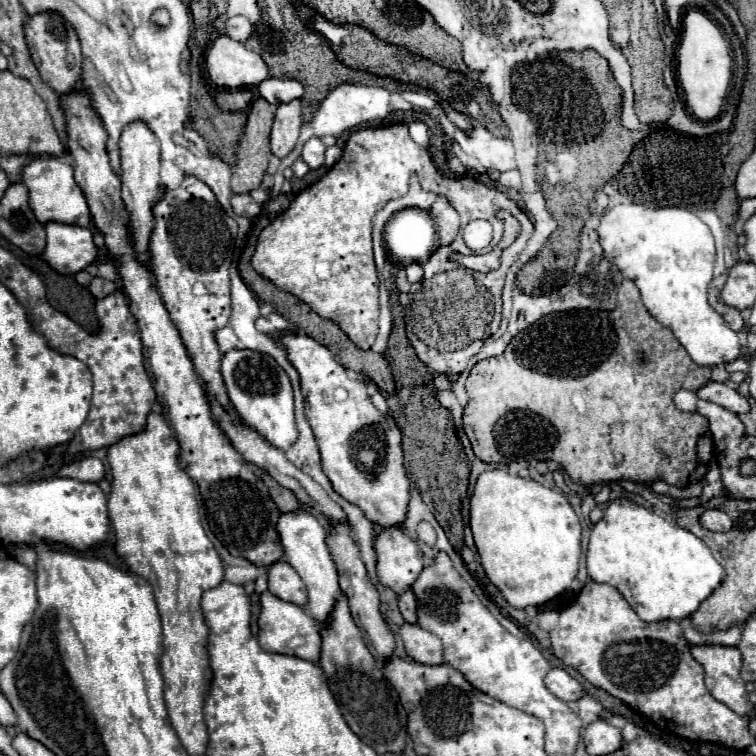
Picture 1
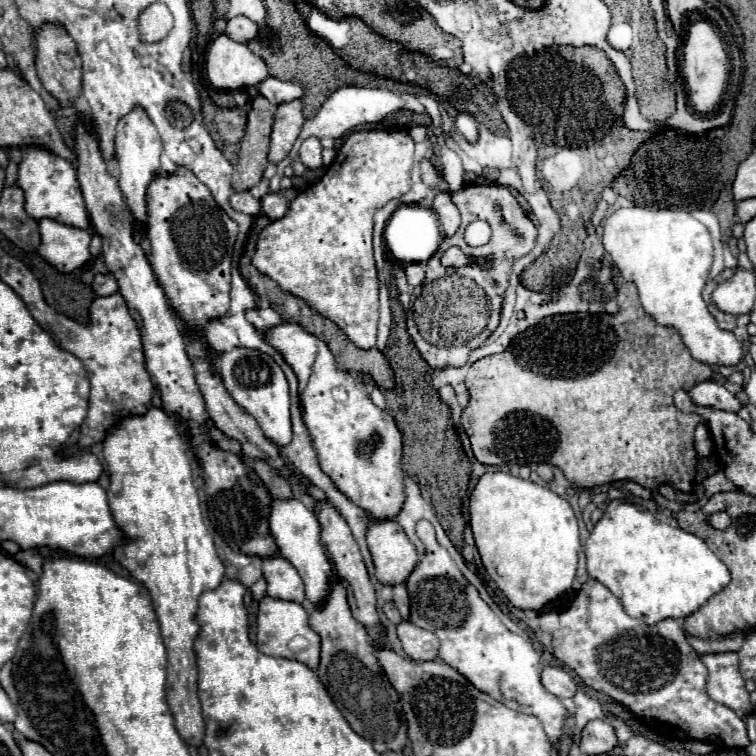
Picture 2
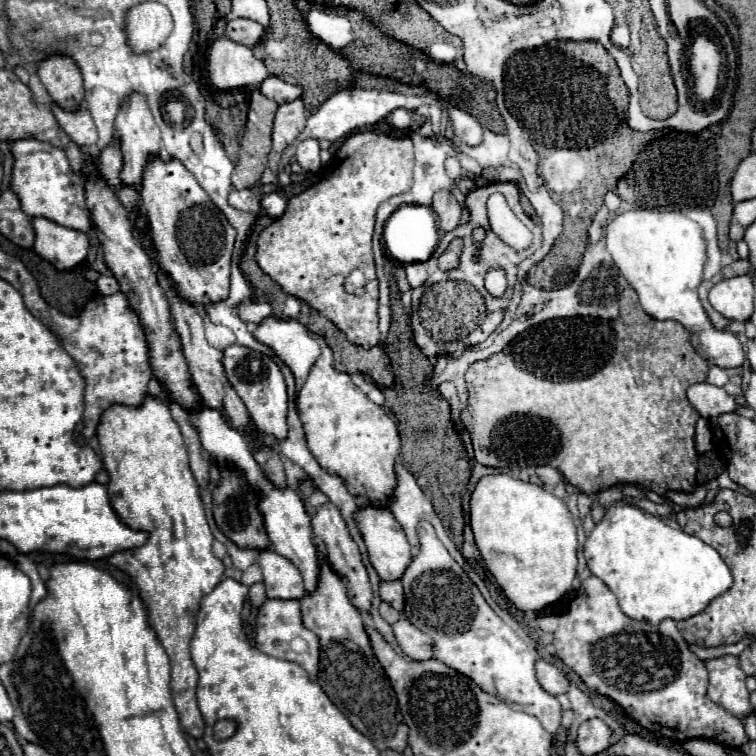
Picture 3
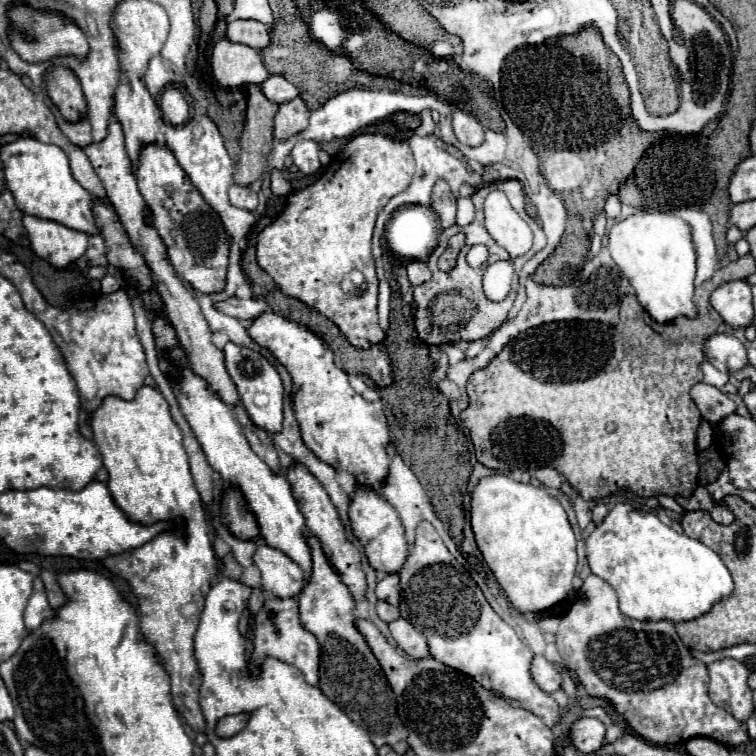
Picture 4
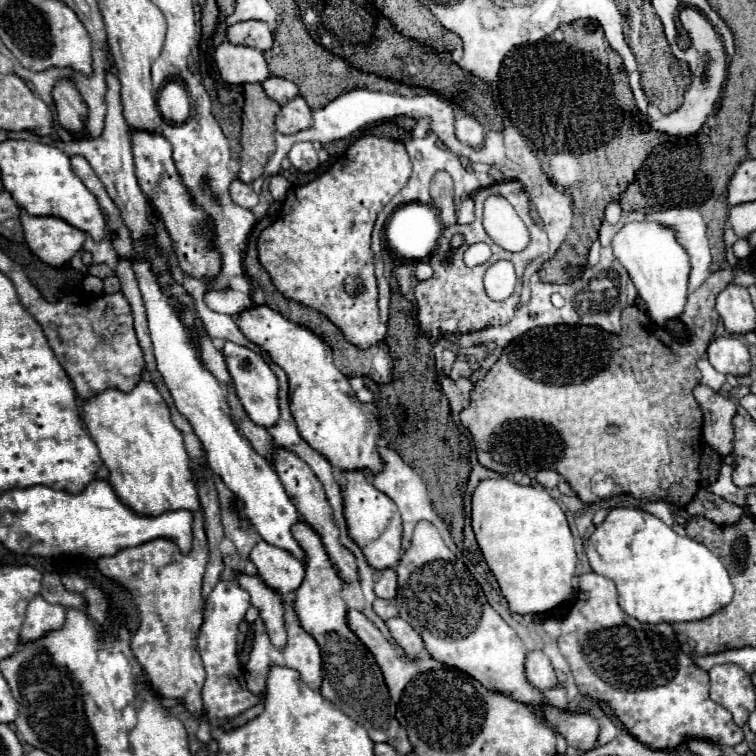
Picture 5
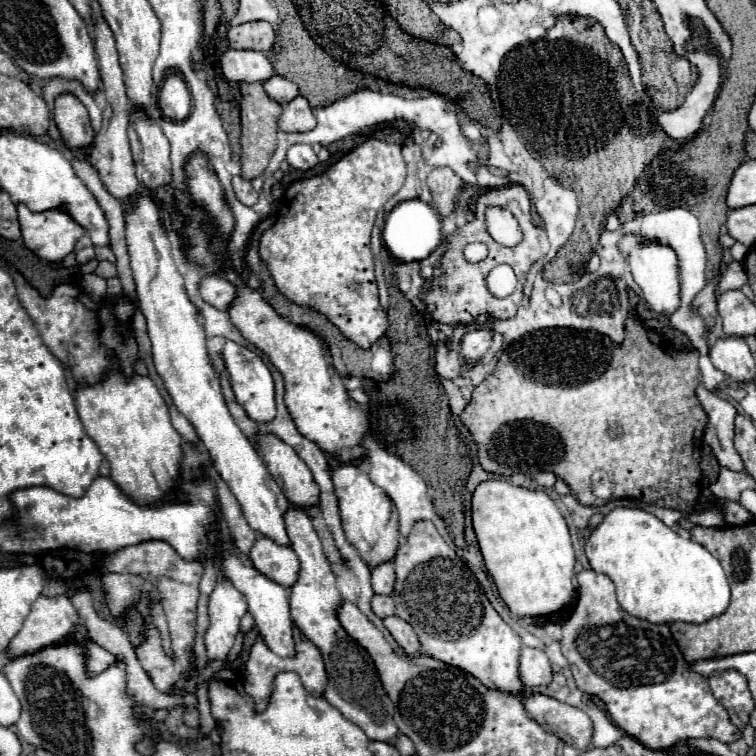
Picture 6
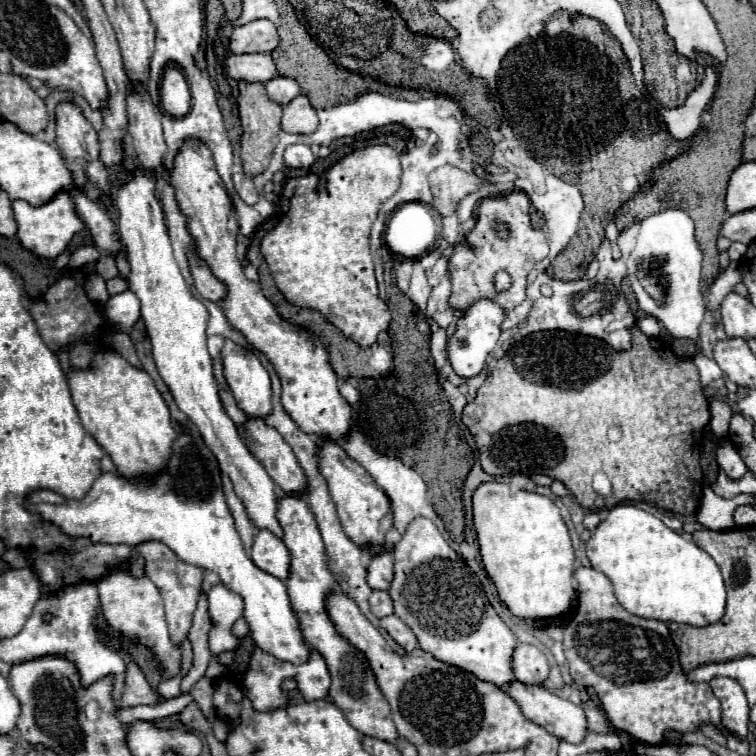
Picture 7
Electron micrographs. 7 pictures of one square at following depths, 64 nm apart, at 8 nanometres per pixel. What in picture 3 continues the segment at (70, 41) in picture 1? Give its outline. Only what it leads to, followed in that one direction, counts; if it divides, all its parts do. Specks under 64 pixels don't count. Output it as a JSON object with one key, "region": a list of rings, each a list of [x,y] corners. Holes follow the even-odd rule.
{"region":[[[54,54],[44,58],[38,66],[38,78],[46,86],[52,100],[64,110],[76,110],[84,98],[80,68],[70,56]]]}

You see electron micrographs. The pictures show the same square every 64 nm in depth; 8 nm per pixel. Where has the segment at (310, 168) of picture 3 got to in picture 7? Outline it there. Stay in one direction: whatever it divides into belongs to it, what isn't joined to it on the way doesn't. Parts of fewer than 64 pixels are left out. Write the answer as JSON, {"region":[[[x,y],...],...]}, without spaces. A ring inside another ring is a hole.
{"region":[[[292,144],[284,152],[284,162],[292,168],[310,168],[316,162],[316,158],[306,144]]]}

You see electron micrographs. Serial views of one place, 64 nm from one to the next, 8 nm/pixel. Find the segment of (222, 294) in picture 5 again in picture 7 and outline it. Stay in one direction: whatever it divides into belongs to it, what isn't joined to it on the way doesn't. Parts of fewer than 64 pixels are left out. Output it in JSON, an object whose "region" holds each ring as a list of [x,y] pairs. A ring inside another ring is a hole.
{"region":[[[196,256],[190,258],[190,266],[192,266],[194,286],[196,286],[198,294],[204,300],[210,300],[210,302],[224,300],[224,296],[228,294],[226,284],[222,280],[216,280],[216,276],[212,276],[212,272],[210,272],[210,268],[206,264],[198,264]]]}

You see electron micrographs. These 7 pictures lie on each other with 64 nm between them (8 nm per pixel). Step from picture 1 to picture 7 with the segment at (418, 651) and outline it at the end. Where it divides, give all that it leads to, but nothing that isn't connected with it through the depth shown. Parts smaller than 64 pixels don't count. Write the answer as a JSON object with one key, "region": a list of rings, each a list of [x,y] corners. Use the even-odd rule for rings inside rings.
{"region":[[[386,616],[380,620],[380,626],[386,628],[386,632],[406,650],[406,652],[412,652],[416,646],[418,646],[418,640],[414,636],[414,632],[398,618],[398,616]]]}

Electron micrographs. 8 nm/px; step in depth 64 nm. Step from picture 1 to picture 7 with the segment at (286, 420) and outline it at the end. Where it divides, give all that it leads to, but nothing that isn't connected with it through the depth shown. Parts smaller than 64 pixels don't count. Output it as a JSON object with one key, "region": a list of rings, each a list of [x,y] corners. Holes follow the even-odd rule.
{"region":[[[226,340],[222,348],[222,362],[224,362],[224,376],[226,382],[238,402],[238,406],[250,416],[250,418],[264,418],[268,412],[272,412],[272,384],[270,384],[270,374],[258,360],[254,352],[250,352],[244,346],[234,344],[232,340]]]}

